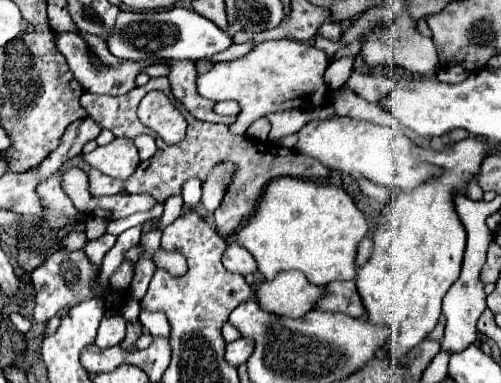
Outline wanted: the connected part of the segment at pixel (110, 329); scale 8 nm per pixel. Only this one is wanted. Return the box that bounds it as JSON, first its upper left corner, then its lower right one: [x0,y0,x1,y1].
[95,314,125,348]

